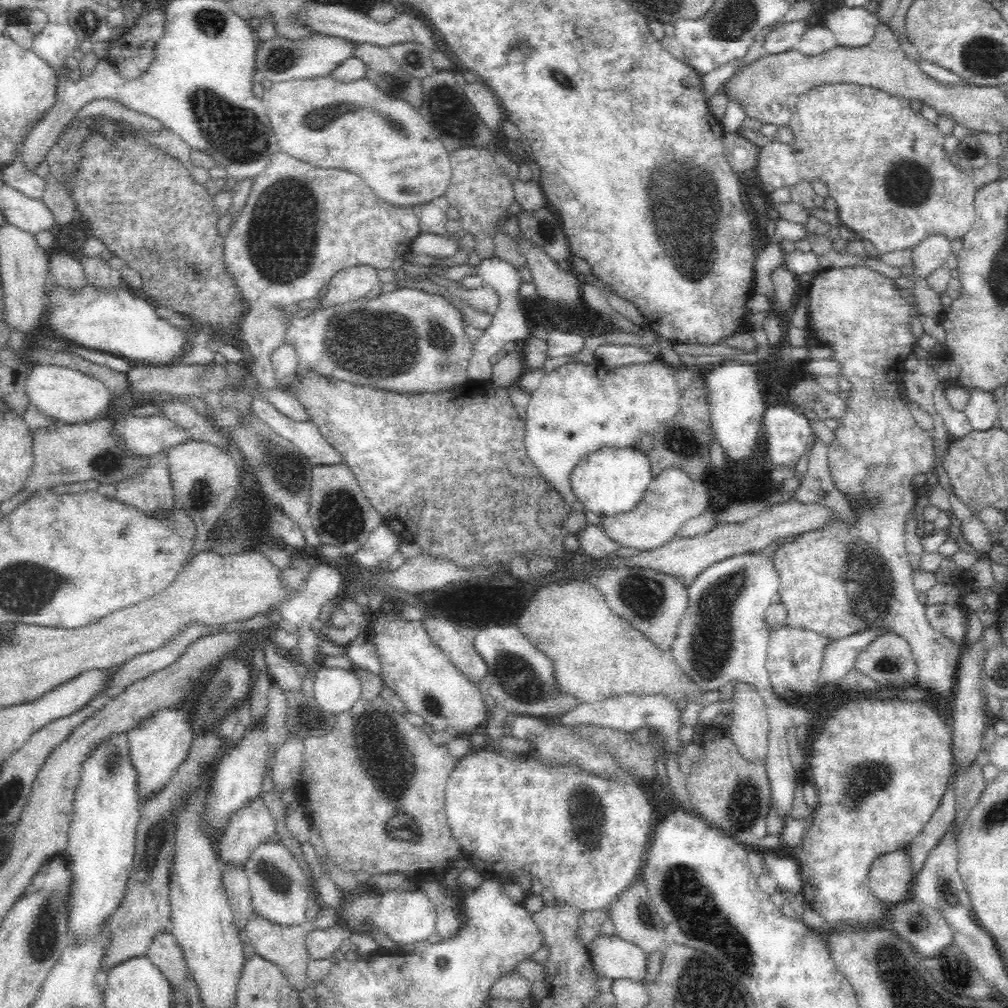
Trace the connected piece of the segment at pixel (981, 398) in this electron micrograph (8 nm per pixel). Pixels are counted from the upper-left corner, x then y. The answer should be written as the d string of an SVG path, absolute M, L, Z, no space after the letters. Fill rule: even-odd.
M969 390L970 399L963 408L972 431L983 431L993 427L998 418L999 404L992 399L992 393Z

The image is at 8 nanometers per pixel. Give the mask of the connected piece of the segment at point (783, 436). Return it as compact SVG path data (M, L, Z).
M796 400L767 407L764 414L766 450L763 454L767 471L778 464L794 464L806 451L810 426L802 412Z

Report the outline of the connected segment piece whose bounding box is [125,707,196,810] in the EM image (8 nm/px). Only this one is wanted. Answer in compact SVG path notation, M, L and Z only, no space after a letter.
M171 707L148 715L125 737L128 760L136 775L133 793L140 810L171 783L174 774L186 760L196 736L180 707Z

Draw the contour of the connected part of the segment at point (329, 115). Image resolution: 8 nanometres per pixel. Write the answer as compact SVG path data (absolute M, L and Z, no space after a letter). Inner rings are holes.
M318 76L312 79L284 80L283 82L273 83L265 94L261 96L270 124L276 133L277 144L280 152L292 156L294 159L310 162L316 168L340 168L354 174L360 178L373 190L373 193L384 202L394 206L404 208L413 207L415 204L425 203L437 196L442 196L450 186L452 180L453 168L450 161L450 155L443 146L441 139L434 137L428 130L427 120L415 109L408 101L400 99L394 95L385 92L376 80L362 78L354 82L340 81L333 76Z

